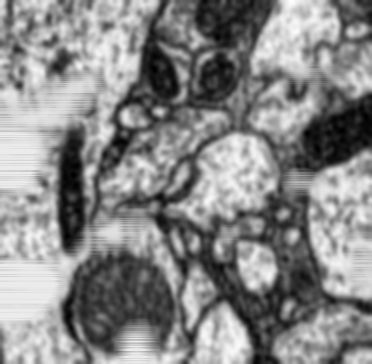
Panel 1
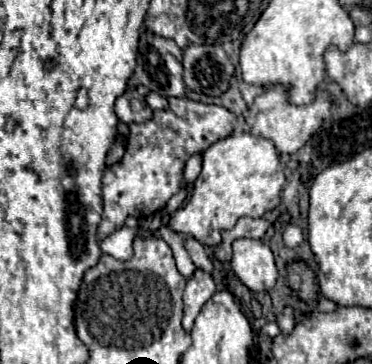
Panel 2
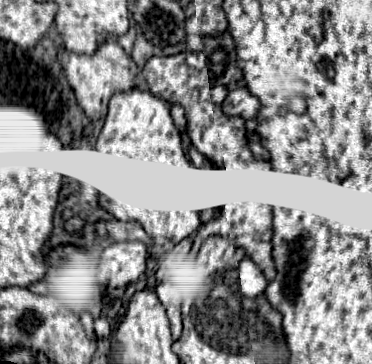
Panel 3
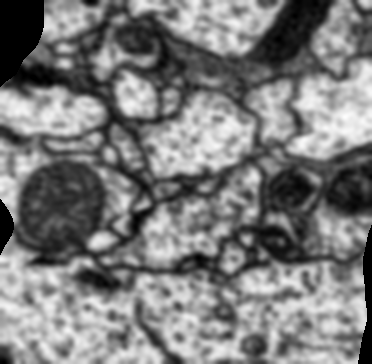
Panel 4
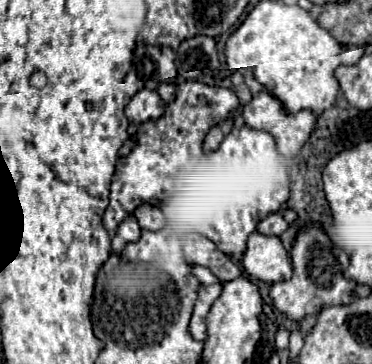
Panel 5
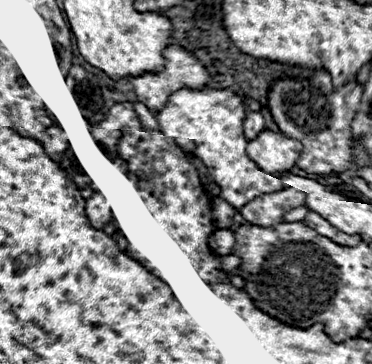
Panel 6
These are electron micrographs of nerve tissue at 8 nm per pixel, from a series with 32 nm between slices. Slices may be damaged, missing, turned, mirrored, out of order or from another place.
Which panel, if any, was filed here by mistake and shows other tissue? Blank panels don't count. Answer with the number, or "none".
none

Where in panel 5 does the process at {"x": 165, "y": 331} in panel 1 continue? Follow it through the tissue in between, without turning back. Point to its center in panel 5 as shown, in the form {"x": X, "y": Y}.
{"x": 139, "y": 309}

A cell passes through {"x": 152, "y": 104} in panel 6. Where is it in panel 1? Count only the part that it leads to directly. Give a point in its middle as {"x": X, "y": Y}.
{"x": 276, "y": 113}

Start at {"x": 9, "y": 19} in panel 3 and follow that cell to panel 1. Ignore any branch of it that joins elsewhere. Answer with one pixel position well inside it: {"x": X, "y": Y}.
{"x": 352, "y": 70}

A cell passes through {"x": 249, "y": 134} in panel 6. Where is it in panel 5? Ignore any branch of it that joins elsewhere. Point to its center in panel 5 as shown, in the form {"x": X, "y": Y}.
{"x": 273, "y": 224}

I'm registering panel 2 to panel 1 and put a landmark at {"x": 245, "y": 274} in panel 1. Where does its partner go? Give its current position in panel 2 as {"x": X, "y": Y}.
{"x": 244, "y": 273}

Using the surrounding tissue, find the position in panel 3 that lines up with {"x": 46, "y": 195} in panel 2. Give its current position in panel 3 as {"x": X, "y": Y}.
{"x": 328, "y": 234}

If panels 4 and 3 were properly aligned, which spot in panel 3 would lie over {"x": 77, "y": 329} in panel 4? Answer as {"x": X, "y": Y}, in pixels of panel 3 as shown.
{"x": 347, "y": 285}

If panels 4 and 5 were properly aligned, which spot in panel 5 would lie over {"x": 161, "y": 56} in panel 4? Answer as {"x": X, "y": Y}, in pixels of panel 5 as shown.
{"x": 312, "y": 239}

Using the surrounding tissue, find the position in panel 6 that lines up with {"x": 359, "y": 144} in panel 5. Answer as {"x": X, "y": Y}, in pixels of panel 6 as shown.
{"x": 227, "y": 3}

